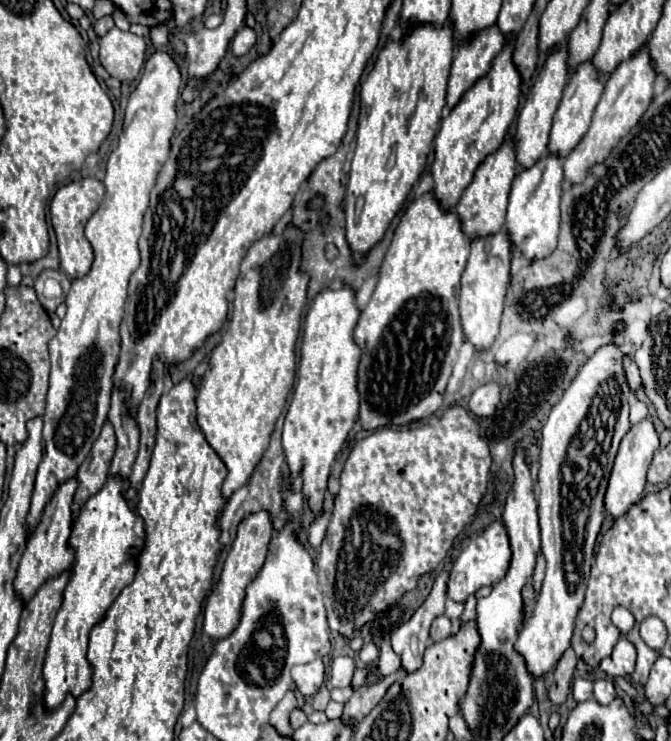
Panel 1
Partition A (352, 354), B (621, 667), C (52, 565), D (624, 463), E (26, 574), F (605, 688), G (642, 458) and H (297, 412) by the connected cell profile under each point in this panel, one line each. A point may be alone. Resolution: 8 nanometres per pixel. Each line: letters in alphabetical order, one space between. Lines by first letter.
A H
B
C E
D G
F

